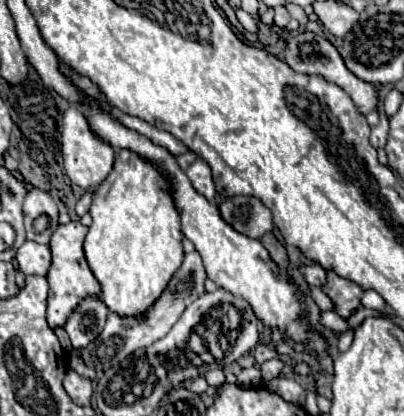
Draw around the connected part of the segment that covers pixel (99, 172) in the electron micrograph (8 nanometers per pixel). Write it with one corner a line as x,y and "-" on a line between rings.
69,107
63,115
63,133
61,133
61,153
63,153
63,161
65,161
65,171
69,175
69,179
83,187
83,189
95,189
99,187
105,177
111,173
113,169
113,161
115,161
115,151
103,143
101,139
97,139
91,131
89,125
85,121
85,115
77,109
77,107

